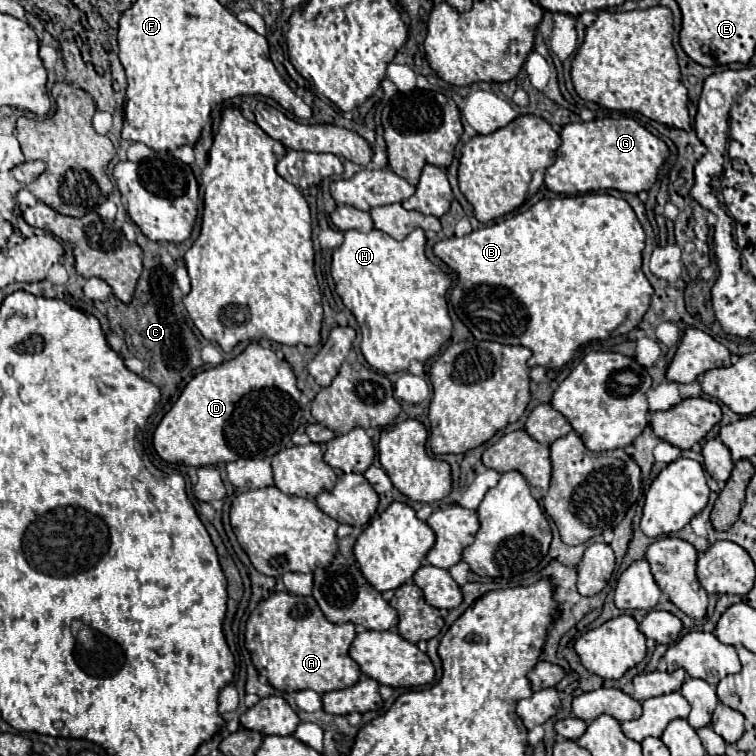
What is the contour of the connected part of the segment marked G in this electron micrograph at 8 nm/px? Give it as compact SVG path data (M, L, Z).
M601 118L567 124L561 130L561 140L557 160L545 172L545 184L551 192L567 196L609 188L631 194L649 190L657 180L659 168L669 156L667 144L633 118Z

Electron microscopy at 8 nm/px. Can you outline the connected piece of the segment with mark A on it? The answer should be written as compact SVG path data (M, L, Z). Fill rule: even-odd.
M273 592L267 600L261 600L251 612L245 630L247 650L255 668L281 692L315 690L325 694L353 686L361 678L357 662L349 656L353 638L353 624L337 626L323 616L315 598L289 592Z

